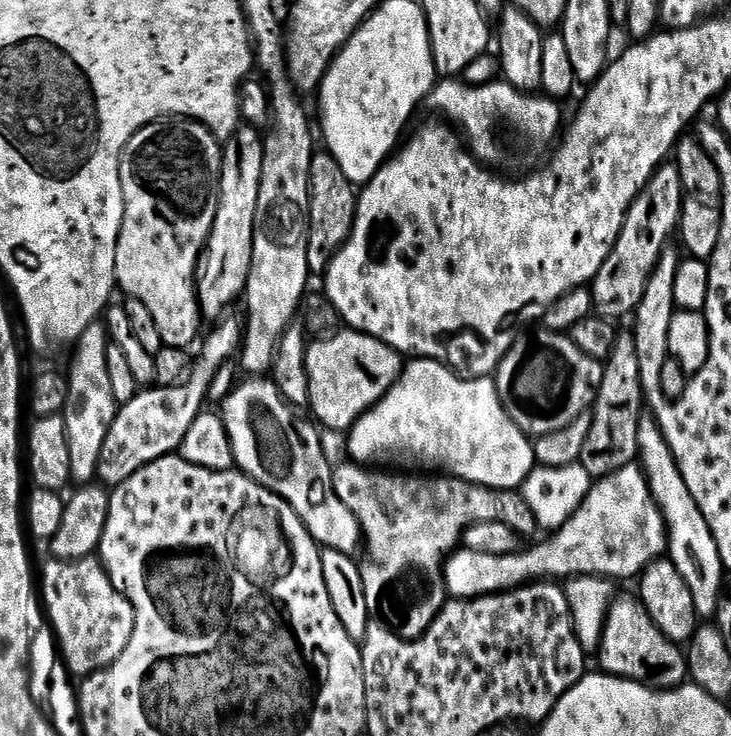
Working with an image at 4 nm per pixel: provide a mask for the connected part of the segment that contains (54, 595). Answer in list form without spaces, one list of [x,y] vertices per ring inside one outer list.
[[[95,555],[84,560],[49,559],[44,573],[38,576],[38,592],[42,597],[42,608],[46,613],[46,620],[54,633],[62,663],[73,677],[87,678],[96,672],[109,668],[126,650],[126,642],[130,642],[130,634],[134,634],[134,606],[130,606],[127,598],[110,582],[104,565]]]

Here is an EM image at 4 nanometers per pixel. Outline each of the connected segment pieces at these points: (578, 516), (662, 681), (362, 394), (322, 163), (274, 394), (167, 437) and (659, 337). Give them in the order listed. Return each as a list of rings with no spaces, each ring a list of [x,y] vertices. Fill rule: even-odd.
[[[636,462],[627,464],[614,474],[599,477],[586,494],[582,506],[578,506],[572,517],[549,536],[552,536],[549,540],[544,540],[533,548],[525,547],[505,556],[478,554],[478,550],[465,547],[452,552],[443,569],[447,595],[457,600],[475,600],[477,596],[494,596],[497,592],[510,592],[513,588],[523,588],[533,582],[548,582],[553,578],[564,582],[577,576],[602,576],[619,582],[627,576],[639,577],[649,564],[665,555],[668,547],[668,527],[664,525],[662,514],[650,494],[644,469]]]
[[[635,595],[613,599],[606,614],[598,657],[605,673],[646,684],[649,688],[678,688],[689,679],[688,661],[681,645],[674,644],[654,626],[644,604]]]
[[[341,330],[335,336],[313,339],[306,354],[311,415],[325,429],[328,427],[332,432],[347,433],[363,412],[369,412],[390,391],[401,371],[401,353],[365,332]]]
[[[326,150],[315,153],[310,162],[310,190],[308,191],[310,206],[308,207],[308,245],[306,258],[308,270],[312,274],[322,274],[330,261],[336,257],[336,251],[342,248],[354,226],[356,202],[358,199],[357,185],[342,174],[342,166]]]
[[[270,378],[241,379],[236,389],[225,398],[222,415],[224,429],[234,450],[235,467],[283,498],[321,549],[338,550],[355,557],[362,548],[361,529],[352,511],[334,490],[334,464],[324,453],[321,429],[307,415],[304,417],[287,404]]]
[[[232,314],[225,315],[215,321],[211,328],[212,333],[208,337],[206,337],[207,335],[203,337],[203,340],[205,339],[204,353],[197,358],[196,369],[189,376],[187,373],[186,378],[181,379],[180,383],[172,385],[171,388],[145,387],[137,392],[133,400],[119,405],[114,422],[106,434],[106,442],[102,442],[102,455],[98,457],[96,480],[103,487],[109,490],[114,489],[122,482],[126,482],[126,478],[130,478],[130,474],[138,474],[138,470],[142,470],[142,466],[146,466],[163,456],[173,455],[179,449],[180,443],[186,438],[186,430],[190,430],[194,418],[198,418],[200,413],[205,411],[210,382],[214,382],[214,374],[218,374],[218,370],[222,370],[222,366],[229,363],[239,353],[240,346],[244,343],[243,323],[239,319],[236,321]]]
[[[669,246],[658,258],[658,266],[654,274],[646,282],[646,294],[642,294],[642,302],[638,302],[634,313],[636,325],[630,328],[634,338],[634,350],[638,354],[638,374],[642,378],[644,399],[649,405],[664,399],[662,394],[662,366],[670,358],[670,318],[678,311],[674,302],[674,277],[678,274],[678,266],[682,259],[679,247]]]

